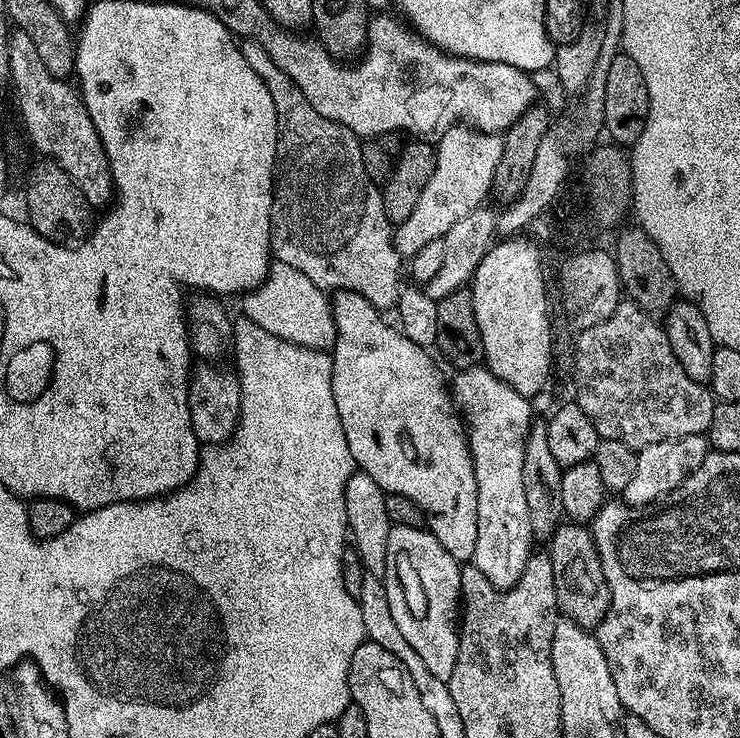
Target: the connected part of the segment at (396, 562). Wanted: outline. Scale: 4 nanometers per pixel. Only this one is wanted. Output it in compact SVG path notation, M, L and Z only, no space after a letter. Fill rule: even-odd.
M393 524L390 530L390 542L386 542L386 570L383 574L386 599L390 601L390 614L398 630L414 646L414 651L422 658L422 663L430 669L434 678L442 678L447 682L450 674L454 674L454 662L458 662L458 646L460 645L460 618L462 601L460 599L461 565L434 538L427 527L398 526Z

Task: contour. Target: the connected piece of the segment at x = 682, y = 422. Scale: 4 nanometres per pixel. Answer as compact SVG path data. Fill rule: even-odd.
M621 302L614 310L614 314L610 314L610 318L606 318L606 322L598 322L598 326L581 328L577 336L580 337L576 340L576 358L574 360L576 366L576 396L574 396L574 403L592 419L594 430L598 430L601 440L626 442L626 446L639 450L646 446L654 446L654 442L686 438L690 434L703 436L707 433L710 418L714 418L717 401L701 381L690 378L690 374L686 374L686 370L682 370L682 366L678 363L678 357L674 355L674 350L670 347L670 338L666 338L663 323L655 315L644 312L637 304Z

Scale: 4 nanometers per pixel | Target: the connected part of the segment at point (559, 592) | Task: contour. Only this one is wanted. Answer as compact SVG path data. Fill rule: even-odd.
M561 523L550 541L550 555L554 562L554 590L559 611L583 628L595 629L602 622L612 595L591 531L583 524Z

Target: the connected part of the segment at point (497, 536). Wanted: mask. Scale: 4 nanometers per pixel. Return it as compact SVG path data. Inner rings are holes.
M487 366L462 368L455 375L450 380L450 395L467 429L478 486L478 542L474 542L471 563L495 588L513 588L534 551L530 510L522 486L522 454L528 427L534 422L533 401L502 382Z

